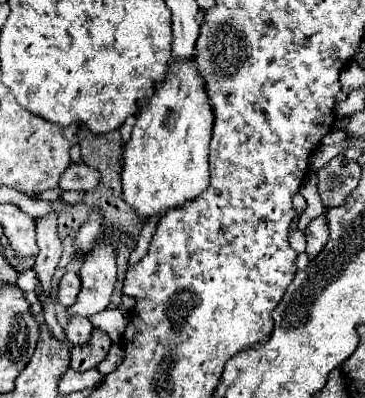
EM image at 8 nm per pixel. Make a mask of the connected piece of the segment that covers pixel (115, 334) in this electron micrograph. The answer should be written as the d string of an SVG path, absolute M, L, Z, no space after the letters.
M120 308L107 309L88 319L95 328L105 331L113 342L120 341L127 327L127 314Z

